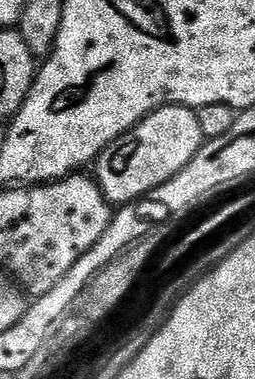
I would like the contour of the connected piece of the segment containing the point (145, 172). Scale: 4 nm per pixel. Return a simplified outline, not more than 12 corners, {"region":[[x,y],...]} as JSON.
{"region":[[168,104],[104,148],[110,205],[175,178],[206,141],[192,108]]}

